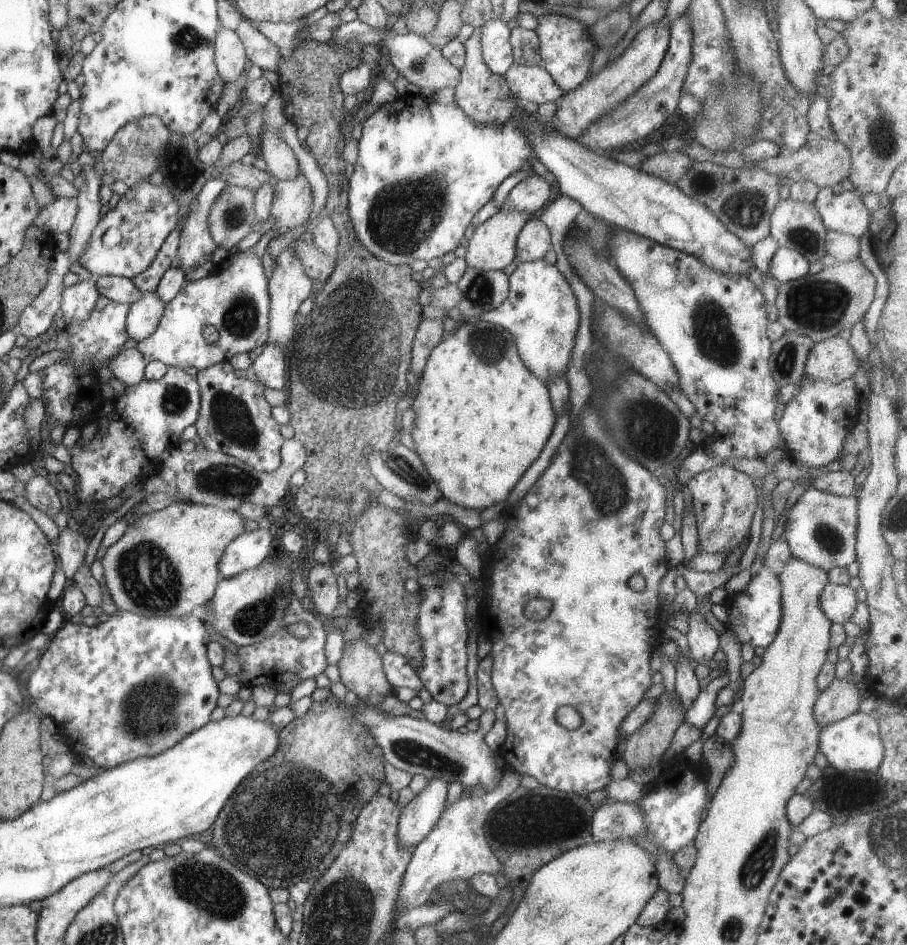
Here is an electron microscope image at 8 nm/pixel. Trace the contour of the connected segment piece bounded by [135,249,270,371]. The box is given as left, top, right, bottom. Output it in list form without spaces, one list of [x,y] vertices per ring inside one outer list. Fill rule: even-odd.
[[[243,250],[234,254],[235,260],[229,268],[223,268],[219,272],[212,272],[199,280],[193,279],[186,282],[184,287],[177,292],[175,298],[165,303],[163,314],[155,327],[145,340],[136,342],[135,348],[141,356],[149,361],[161,361],[169,367],[180,369],[194,366],[197,370],[203,370],[211,366],[213,362],[228,361],[231,356],[247,352],[254,354],[260,351],[267,340],[267,328],[269,328],[269,296],[267,292],[267,278],[263,273],[259,256],[255,256],[251,250]],[[203,326],[213,326],[217,330],[217,342],[207,344],[201,336]]]

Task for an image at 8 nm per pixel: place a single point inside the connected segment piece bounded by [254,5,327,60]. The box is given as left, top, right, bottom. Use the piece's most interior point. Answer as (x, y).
(281, 33)

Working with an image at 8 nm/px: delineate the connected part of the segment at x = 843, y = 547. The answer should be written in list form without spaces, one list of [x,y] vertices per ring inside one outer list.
[[[813,486],[803,491],[785,516],[783,538],[793,558],[829,572],[855,562],[858,502],[854,495],[837,496]]]

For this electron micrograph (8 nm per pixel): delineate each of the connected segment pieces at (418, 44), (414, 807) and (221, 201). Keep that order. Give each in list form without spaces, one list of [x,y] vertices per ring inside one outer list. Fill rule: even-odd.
[[[355,19],[350,22],[342,22],[333,30],[333,40],[336,44],[347,44],[347,42],[359,42],[361,44],[370,44],[387,48],[390,63],[397,69],[399,75],[403,76],[407,82],[411,82],[413,86],[417,86],[420,90],[439,90],[441,88],[455,88],[460,79],[460,69],[451,66],[441,54],[439,49],[432,47],[429,42],[423,38],[423,35],[417,33],[406,33],[398,35],[387,30],[377,30],[377,28],[369,28],[367,24]]]
[[[430,780],[429,784],[400,809],[397,822],[397,840],[411,850],[435,828],[445,804],[446,787],[441,780]]]
[[[225,185],[219,192],[207,216],[211,238],[218,248],[229,251],[229,248],[252,231],[251,226],[257,221],[253,216],[253,198],[254,192],[235,185]]]

